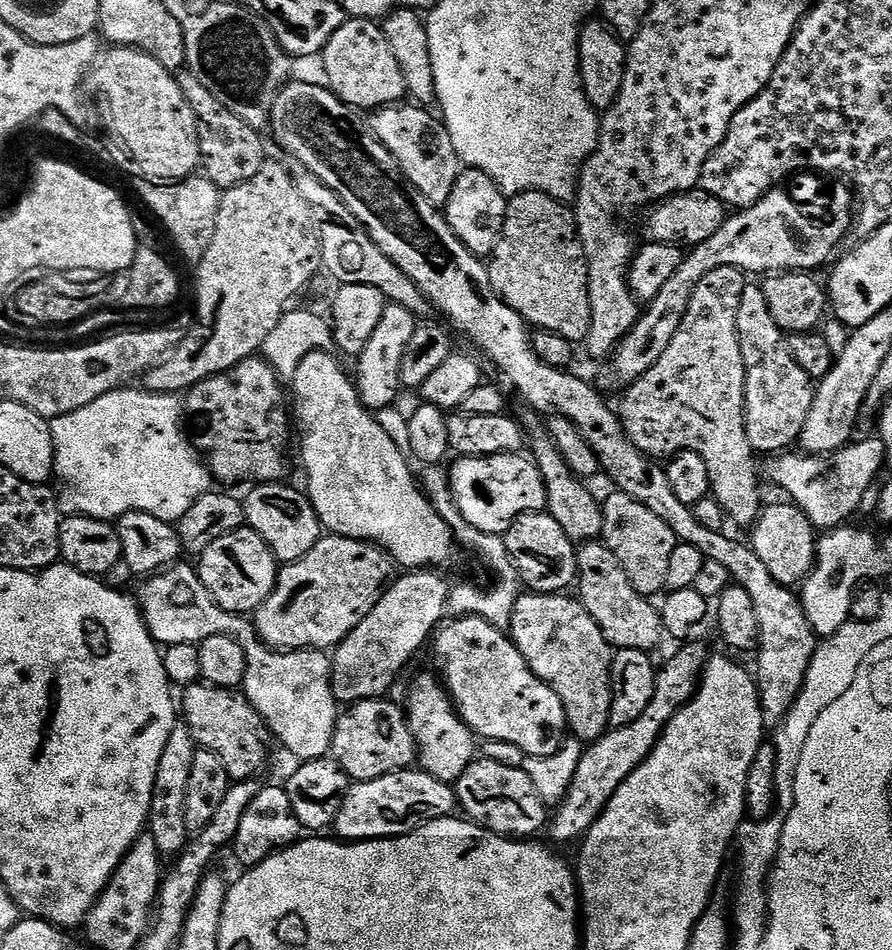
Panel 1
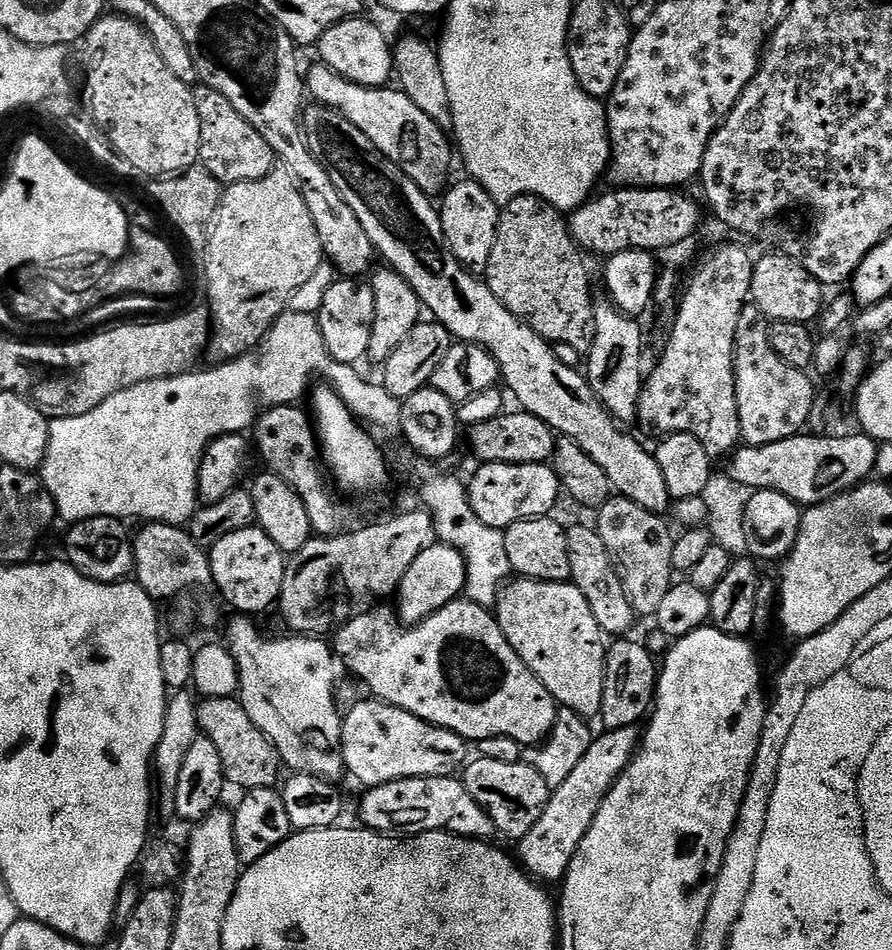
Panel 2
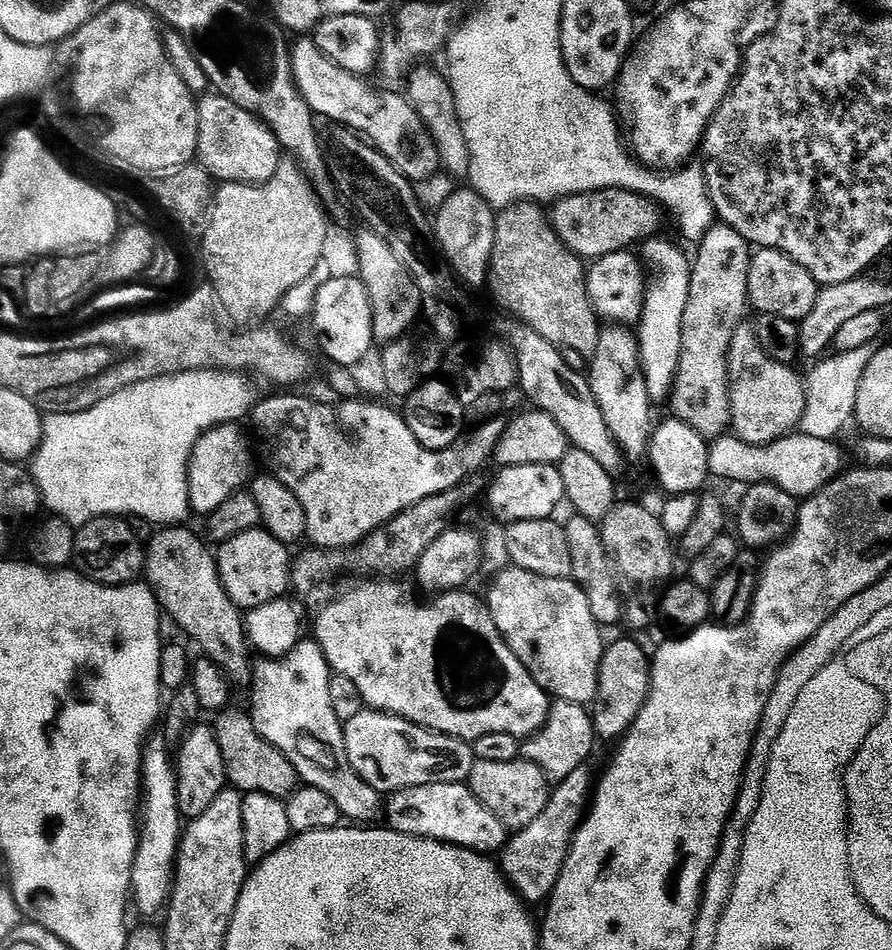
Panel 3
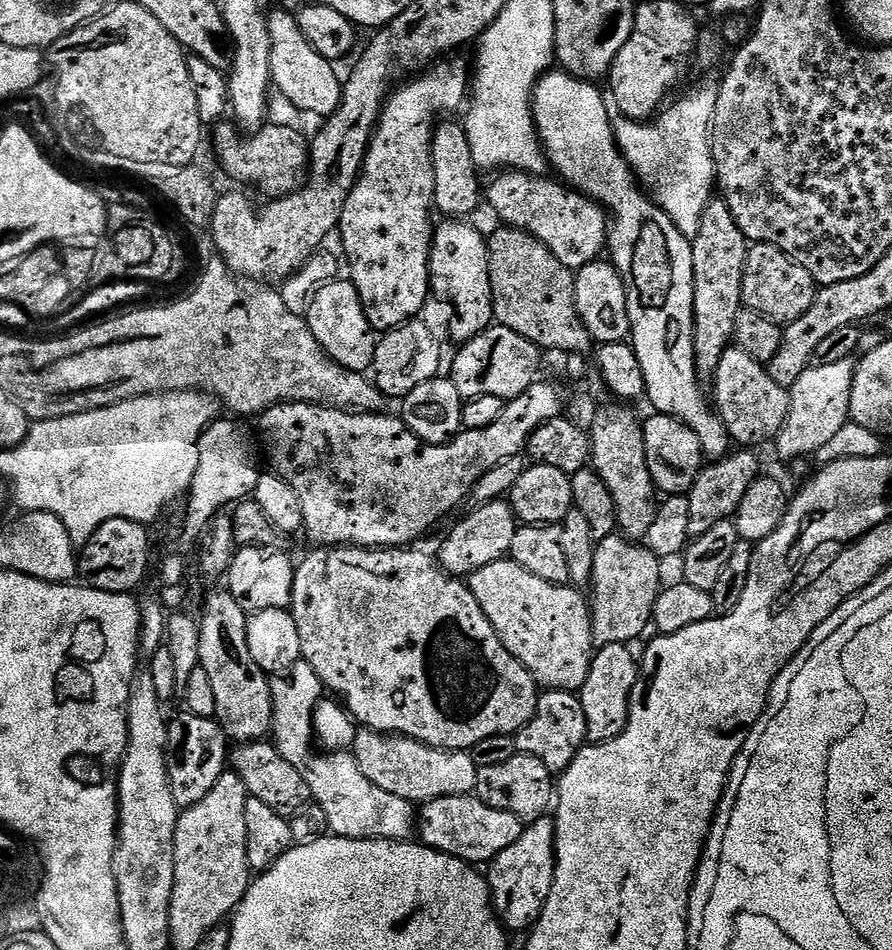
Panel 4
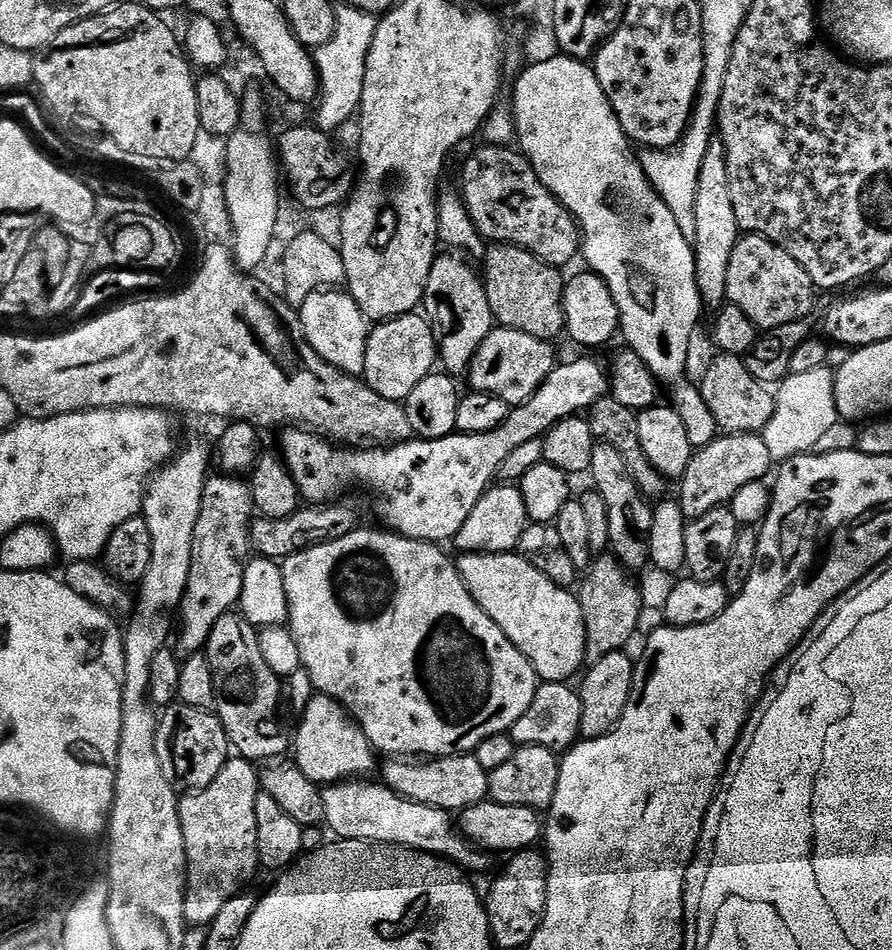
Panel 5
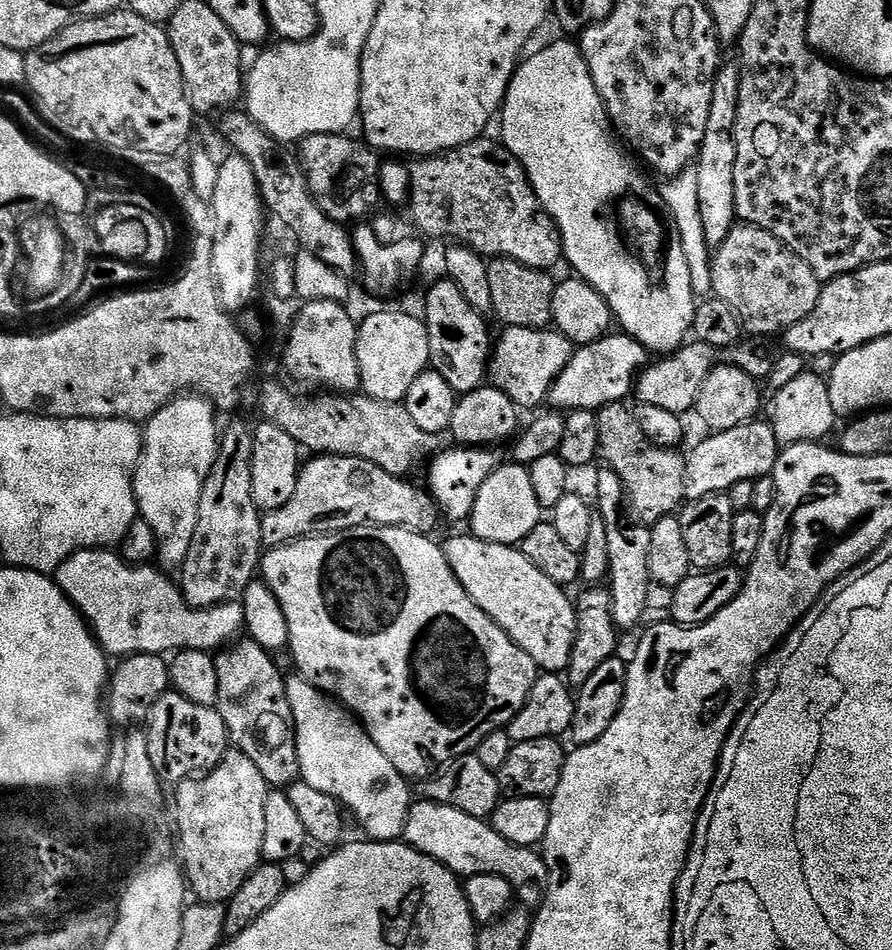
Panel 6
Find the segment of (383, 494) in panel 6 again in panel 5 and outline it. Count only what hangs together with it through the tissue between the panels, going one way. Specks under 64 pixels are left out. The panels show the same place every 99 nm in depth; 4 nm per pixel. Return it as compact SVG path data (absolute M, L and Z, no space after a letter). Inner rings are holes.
M329 502L304 506L292 516L278 518L277 520L253 519L249 530L251 551L257 557L265 560L282 562L287 556L292 556L296 552L313 548L319 544L325 544L331 540L337 540L346 534L355 532L358 527L356 512L350 505L344 503Z

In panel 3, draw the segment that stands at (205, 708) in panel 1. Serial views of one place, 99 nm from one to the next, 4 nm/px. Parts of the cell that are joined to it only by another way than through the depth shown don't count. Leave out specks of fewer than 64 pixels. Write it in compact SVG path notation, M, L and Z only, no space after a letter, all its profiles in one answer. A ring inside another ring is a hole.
M225 710L215 717L214 727L218 738L218 747L222 749L222 762L226 766L228 784L247 794L270 794L274 798L284 800L296 791L301 783L295 766L288 761L286 754L282 754L254 726L251 715L247 711L232 712Z

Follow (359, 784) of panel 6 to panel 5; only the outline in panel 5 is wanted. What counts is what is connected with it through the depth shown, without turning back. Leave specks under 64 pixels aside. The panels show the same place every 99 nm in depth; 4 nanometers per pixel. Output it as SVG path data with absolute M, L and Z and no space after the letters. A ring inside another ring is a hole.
M319 694L313 695L303 708L300 729L294 732L294 763L318 786L339 784L353 778L364 778L375 766L377 757L366 734L351 714L336 700Z

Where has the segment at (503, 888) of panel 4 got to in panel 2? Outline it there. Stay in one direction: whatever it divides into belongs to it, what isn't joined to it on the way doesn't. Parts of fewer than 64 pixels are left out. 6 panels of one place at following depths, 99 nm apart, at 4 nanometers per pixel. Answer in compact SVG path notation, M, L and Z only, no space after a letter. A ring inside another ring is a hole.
M639 727L613 732L604 730L601 733L601 736L599 733L593 739L590 750L586 750L586 755L571 772L570 778L566 778L562 786L551 789L546 810L542 810L542 818L534 825L534 830L530 830L530 834L518 842L518 863L537 882L548 885L555 880L556 883L563 881L582 838L586 838L586 830L590 830L609 790L628 769L629 762L636 757L642 739Z

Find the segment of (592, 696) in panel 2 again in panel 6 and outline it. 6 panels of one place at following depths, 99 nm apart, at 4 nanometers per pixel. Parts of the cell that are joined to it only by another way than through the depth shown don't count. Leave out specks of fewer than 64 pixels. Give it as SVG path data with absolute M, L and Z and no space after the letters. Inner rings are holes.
M471 534L452 536L448 541L443 541L442 547L446 554L446 562L450 562L450 570L454 570L466 594L470 594L473 602L515 644L522 646L522 650L526 650L526 654L534 658L537 669L544 674L567 673L570 654L576 645L576 605L570 596L568 600L567 594L564 593L567 591L561 585L550 582L550 578L546 578L546 574L542 574L542 570L538 570L538 566L534 566L534 562L530 562L530 558L526 558L519 547L486 542Z

